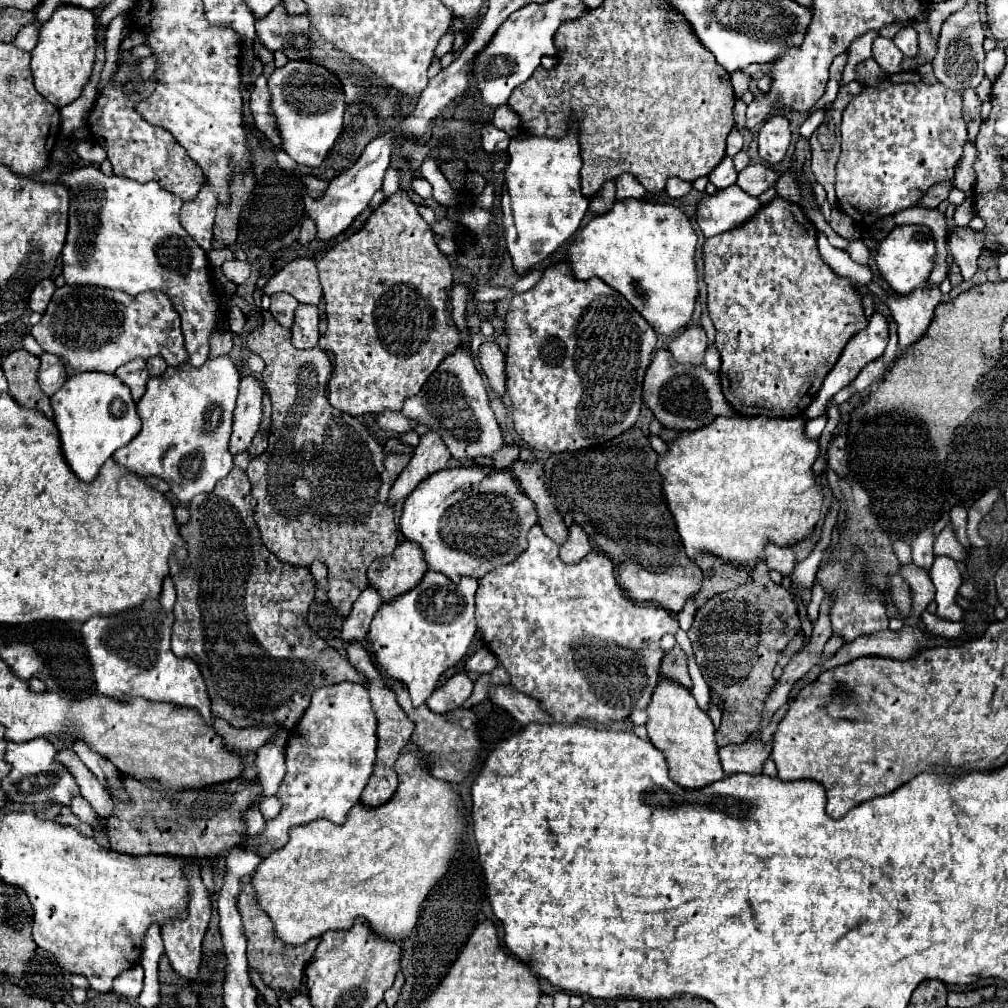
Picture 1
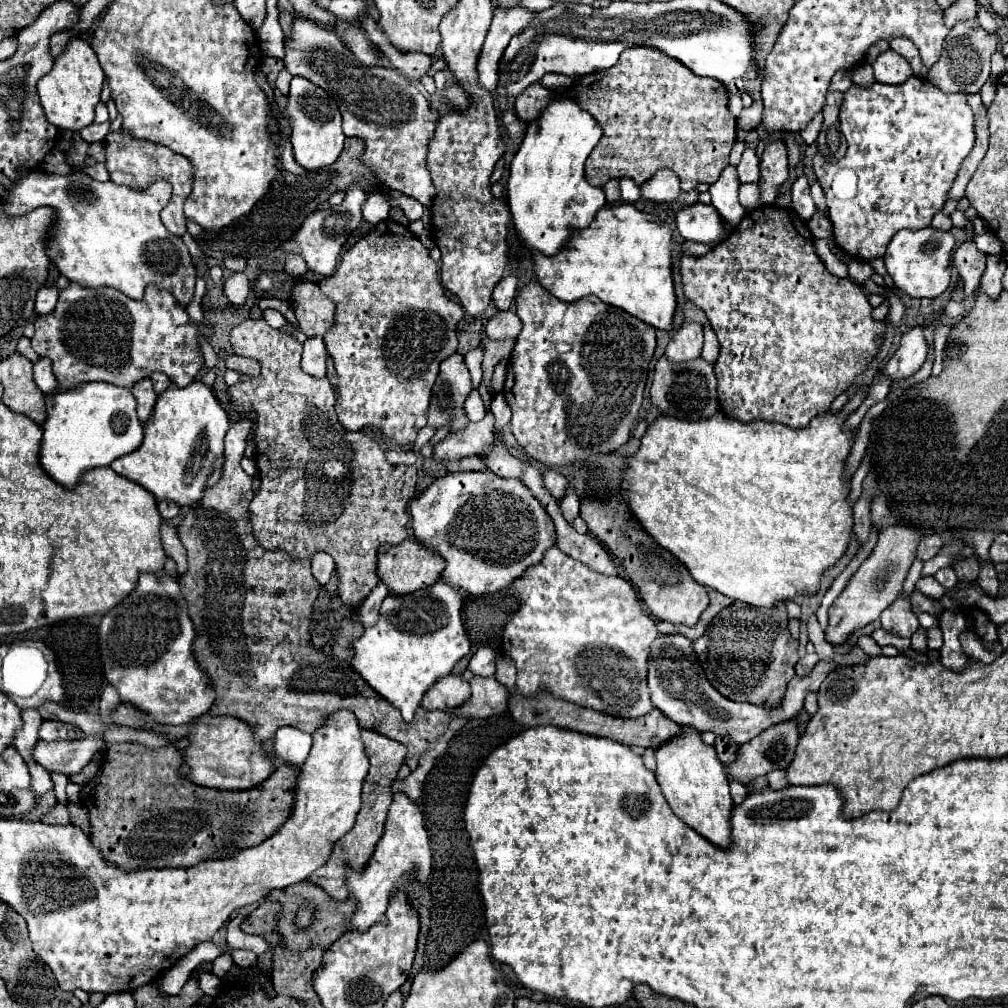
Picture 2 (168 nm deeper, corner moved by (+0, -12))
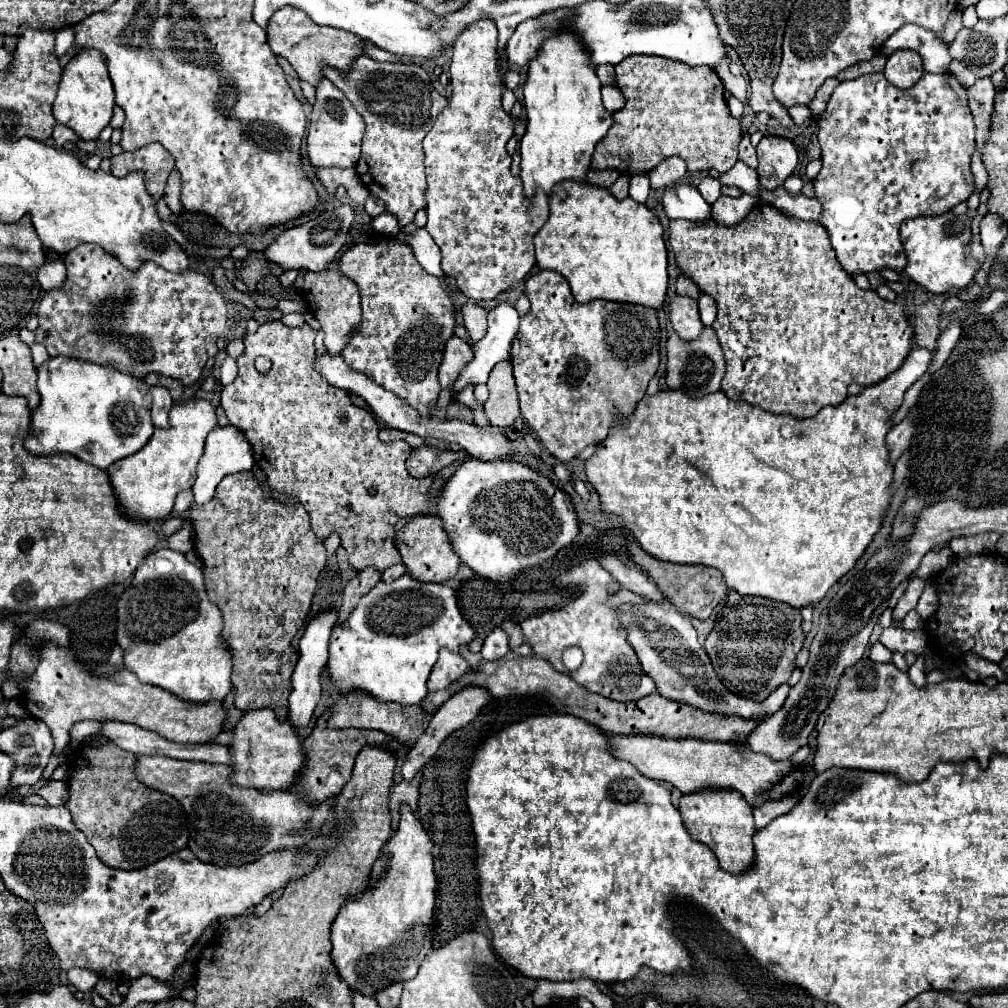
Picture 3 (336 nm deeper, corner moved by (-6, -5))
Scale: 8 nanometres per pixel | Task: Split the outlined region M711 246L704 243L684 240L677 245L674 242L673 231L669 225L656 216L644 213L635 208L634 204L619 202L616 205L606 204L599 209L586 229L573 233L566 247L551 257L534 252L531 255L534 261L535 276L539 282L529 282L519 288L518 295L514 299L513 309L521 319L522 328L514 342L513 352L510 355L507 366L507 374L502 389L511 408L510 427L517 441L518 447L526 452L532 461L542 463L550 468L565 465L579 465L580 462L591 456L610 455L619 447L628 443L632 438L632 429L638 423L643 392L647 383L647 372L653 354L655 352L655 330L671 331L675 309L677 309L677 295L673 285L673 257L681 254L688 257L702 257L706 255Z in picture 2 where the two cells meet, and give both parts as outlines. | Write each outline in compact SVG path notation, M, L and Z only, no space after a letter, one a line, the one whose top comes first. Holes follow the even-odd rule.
M619 202L616 205L606 204L599 209L586 229L573 233L566 247L551 257L534 252L535 276L540 285L561 301L577 301L587 295L594 295L607 305L614 305L623 309L633 317L651 325L655 330L671 331L675 309L677 309L677 295L673 285L673 257L681 254L688 257L702 257L711 246L704 243L684 240L677 245L674 242L673 231L669 225L656 216L644 213L635 208L634 204Z
M529 282L519 288L518 295L514 299L513 309L521 319L522 328L514 342L513 352L510 355L507 366L507 374L502 389L507 400L507 405L511 408L510 427L517 441L518 447L526 452L527 457L532 461L542 463L550 468L565 465L579 465L580 462L589 459L591 456L610 455L619 447L628 443L632 438L632 429L638 423L643 392L647 383L647 372L653 354L655 352L656 334L654 327L647 325L643 321L633 317L623 309L618 309L614 305L607 305L600 301L597 296L587 295L577 301L561 301L547 289L540 285L540 282Z

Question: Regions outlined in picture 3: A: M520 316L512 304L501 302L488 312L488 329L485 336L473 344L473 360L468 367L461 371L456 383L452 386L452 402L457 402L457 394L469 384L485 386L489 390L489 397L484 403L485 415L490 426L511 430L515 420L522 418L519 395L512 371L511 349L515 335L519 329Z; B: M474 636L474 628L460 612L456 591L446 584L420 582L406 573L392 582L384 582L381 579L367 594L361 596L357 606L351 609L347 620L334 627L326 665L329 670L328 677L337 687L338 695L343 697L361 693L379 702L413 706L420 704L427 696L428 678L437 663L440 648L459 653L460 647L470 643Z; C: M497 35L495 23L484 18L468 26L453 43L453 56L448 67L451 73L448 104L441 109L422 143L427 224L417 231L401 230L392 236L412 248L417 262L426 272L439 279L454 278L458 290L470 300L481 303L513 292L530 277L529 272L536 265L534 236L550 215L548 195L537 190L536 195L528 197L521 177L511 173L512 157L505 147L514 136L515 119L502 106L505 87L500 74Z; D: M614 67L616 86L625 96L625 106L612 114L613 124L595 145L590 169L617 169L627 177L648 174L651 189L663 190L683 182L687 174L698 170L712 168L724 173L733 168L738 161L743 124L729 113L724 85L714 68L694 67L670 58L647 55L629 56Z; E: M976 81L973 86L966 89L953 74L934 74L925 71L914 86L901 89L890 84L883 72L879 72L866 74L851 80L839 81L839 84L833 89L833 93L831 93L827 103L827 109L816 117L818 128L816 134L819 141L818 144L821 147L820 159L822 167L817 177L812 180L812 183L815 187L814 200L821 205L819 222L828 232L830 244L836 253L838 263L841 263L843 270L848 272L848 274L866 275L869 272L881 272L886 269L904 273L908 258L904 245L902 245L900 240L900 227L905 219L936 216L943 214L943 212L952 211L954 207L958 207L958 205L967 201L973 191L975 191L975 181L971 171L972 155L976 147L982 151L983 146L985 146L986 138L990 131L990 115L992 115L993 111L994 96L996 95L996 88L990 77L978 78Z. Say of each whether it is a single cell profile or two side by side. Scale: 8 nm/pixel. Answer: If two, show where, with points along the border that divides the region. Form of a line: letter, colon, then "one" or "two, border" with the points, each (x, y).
A: two, border (509, 360), (504, 359), (492, 368), (485, 386)
B: one
C: two, border (424, 228), (440, 252), (440, 269), (444, 277)
D: two, border (647, 173), (669, 155), (677, 155), (685, 163), (688, 173)
E: two, border (967, 89), (967, 103), (974, 121), (976, 146)

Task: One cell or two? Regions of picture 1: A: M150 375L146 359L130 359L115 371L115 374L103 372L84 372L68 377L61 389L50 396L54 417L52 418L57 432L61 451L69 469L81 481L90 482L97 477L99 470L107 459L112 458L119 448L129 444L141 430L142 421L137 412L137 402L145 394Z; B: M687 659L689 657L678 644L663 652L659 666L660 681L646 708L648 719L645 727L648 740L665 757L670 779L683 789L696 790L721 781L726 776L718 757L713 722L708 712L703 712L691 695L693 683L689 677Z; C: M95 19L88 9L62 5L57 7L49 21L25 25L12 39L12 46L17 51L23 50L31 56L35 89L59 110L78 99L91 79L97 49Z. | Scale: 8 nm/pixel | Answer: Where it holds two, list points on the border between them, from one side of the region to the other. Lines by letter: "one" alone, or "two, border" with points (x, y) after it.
A: two, border (113, 374), (128, 387), (131, 398), (136, 404)
B: two, border (660, 678), (664, 677), (689, 690)
C: two, border (39, 25), (37, 42), (30, 54)

